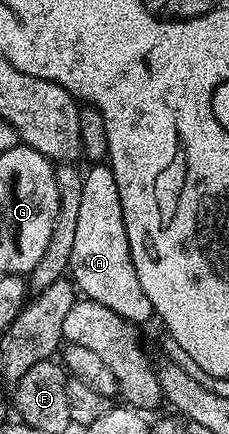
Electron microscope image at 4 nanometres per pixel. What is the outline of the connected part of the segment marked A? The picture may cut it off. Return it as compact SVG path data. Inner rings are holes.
M93 165L88 168L83 185L83 202L79 205L79 225L75 229L75 249L71 253L71 279L78 292L86 299L93 299L99 305L107 305L115 313L134 325L142 325L154 318L151 301L139 285L139 273L131 261L131 245L127 241L127 229L123 225L123 205L119 201L119 185L115 185L115 173L107 165Z

